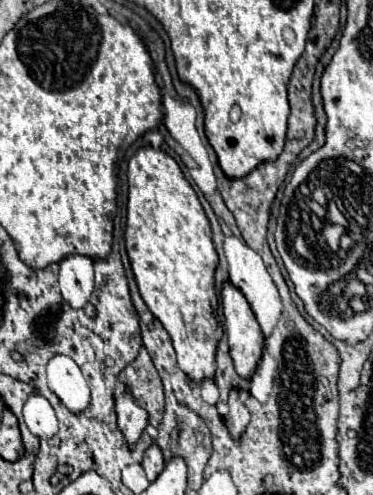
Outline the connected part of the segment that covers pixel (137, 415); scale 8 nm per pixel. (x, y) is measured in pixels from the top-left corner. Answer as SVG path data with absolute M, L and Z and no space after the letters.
M124 392L122 396L116 396L116 414L118 414L118 428L126 436L130 448L134 448L144 428L148 426L148 412L140 408L128 392Z

